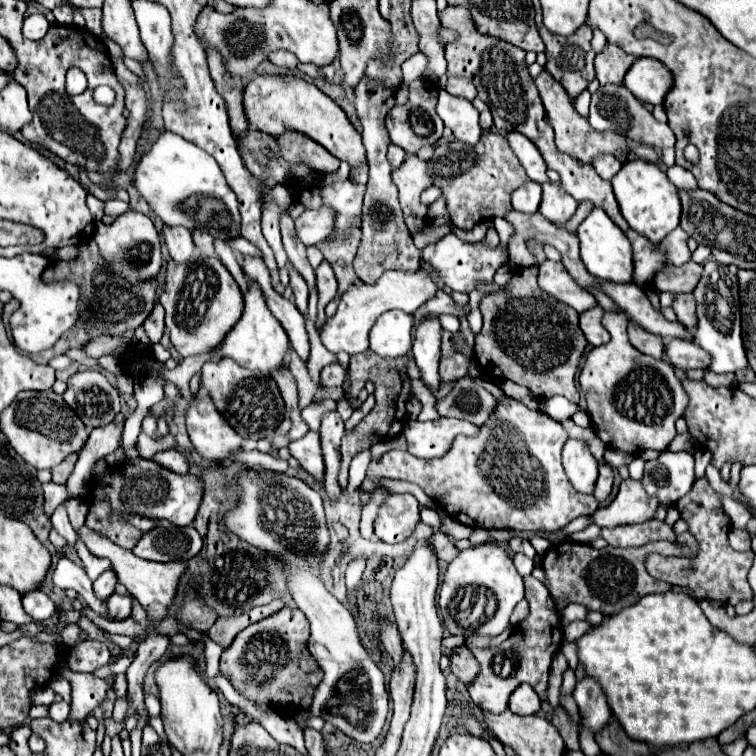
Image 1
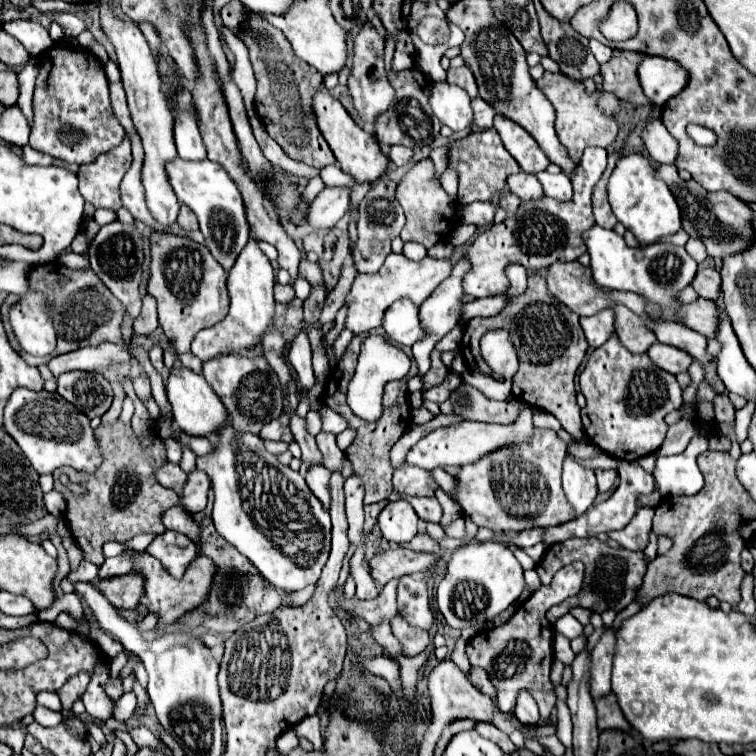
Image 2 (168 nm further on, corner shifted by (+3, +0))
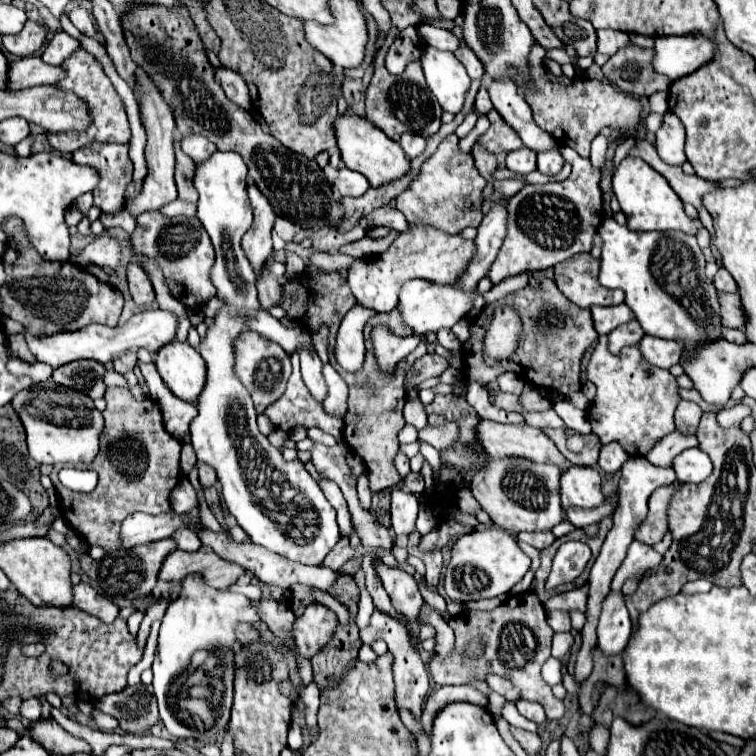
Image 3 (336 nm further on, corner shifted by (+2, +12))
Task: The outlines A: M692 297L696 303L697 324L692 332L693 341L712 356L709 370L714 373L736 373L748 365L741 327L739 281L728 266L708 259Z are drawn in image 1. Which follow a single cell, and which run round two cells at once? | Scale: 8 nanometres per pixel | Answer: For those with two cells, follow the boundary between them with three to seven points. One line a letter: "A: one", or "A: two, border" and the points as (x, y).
A: one

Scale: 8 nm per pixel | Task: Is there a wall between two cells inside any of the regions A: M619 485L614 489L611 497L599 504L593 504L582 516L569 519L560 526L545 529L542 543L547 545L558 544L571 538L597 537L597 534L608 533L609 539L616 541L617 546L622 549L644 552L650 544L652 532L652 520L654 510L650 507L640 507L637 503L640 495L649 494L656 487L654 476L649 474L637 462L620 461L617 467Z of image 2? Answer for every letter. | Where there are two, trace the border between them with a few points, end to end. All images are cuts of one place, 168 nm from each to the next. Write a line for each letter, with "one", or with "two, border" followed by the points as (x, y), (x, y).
A: two, border (639, 506), (623, 527), (608, 533)

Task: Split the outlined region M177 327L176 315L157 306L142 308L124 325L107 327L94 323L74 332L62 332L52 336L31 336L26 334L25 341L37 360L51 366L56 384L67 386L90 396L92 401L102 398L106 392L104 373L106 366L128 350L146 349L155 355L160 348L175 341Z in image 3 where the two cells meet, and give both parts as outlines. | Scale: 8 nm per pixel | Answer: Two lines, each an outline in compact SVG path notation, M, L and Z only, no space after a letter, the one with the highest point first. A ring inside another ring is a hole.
M151 306L142 308L124 325L107 327L94 323L81 330L62 332L52 336L37 337L26 334L25 341L37 360L53 369L83 359L94 360L99 364L108 366L128 350L137 352L138 349L146 349L148 353L155 355L160 348L175 341L176 327L176 315L157 306Z
M76 360L53 369L51 379L56 384L67 386L90 396L92 401L102 398L106 392L104 373L106 366L94 360Z

